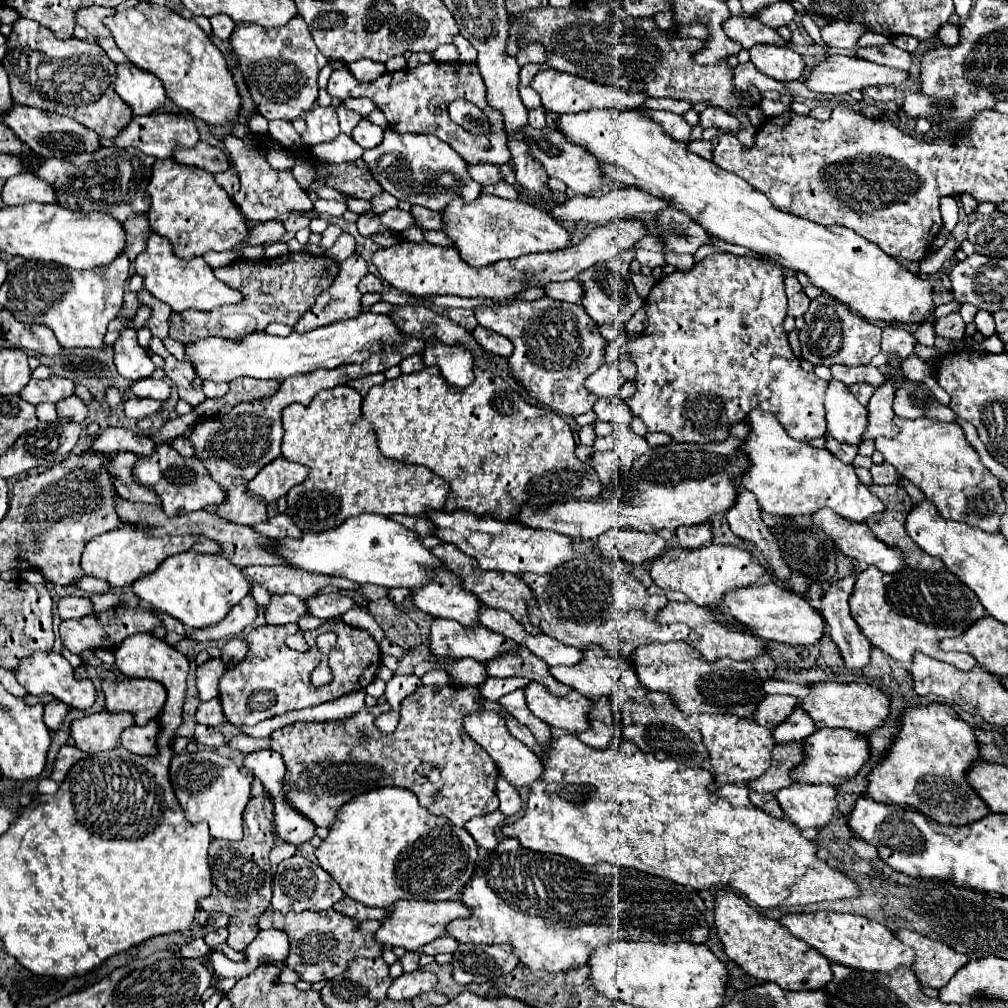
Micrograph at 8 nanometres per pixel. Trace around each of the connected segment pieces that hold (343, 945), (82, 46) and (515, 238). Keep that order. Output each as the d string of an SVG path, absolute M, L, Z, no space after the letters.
M266 910L260 920L258 928L276 928L284 930L290 940L290 954L286 960L286 966L306 982L318 982L318 980L332 980L334 976L340 976L344 970L348 970L350 960L356 958L380 958L384 944L380 944L374 934L380 928L380 922L356 922L350 916L344 916L336 910L328 912L288 912L280 914L274 910Z
M20 18L12 26L8 52L2 58L2 66L10 76L14 102L22 106L72 116L74 120L96 130L102 138L108 140L114 140L132 120L130 108L112 88L112 84L116 82L116 64L92 40L60 40L42 24Z
M478 196L472 204L454 198L452 204L442 210L446 218L444 232L452 238L454 248L470 266L488 266L504 258L518 258L522 254L556 252L572 246L570 232L544 210L538 210L520 200L504 200L498 196Z

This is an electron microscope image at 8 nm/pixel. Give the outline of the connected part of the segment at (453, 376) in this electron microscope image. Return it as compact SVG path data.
M434 340L432 344L426 342L422 360L426 366L438 366L444 380L458 388L466 388L474 380L472 354L460 346L448 346L438 340Z

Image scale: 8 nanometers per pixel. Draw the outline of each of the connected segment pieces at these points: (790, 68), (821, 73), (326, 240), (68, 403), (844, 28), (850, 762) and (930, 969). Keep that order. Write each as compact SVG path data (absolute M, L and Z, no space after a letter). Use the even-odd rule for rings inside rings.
M760 44L750 50L750 62L756 66L756 70L780 82L800 80L806 70L802 56L786 46L778 48L778 46Z
M830 56L826 58L822 64L818 64L806 84L810 90L814 92L820 92L820 94L846 94L850 90L866 90L870 86L878 86L878 84L892 84L892 86L898 86L898 84L904 84L906 80L910 78L910 72L908 70L898 70L898 68L884 68L880 64L872 64L868 60L860 60L858 56Z
M330 224L330 226L322 232L322 242L320 242L320 244L324 244L324 248L330 248L330 246L338 240L340 234L342 234L342 228L336 226L336 224Z
M70 396L66 400L60 400L56 404L56 410L58 410L60 418L68 418L68 420L78 422L78 424L82 424L86 420L86 416L88 416L88 408L78 396Z
M846 20L826 24L822 30L822 40L834 48L856 48L858 40L868 32L864 24L852 24Z
M822 728L810 734L804 740L804 750L806 750L806 760L800 764L794 772L792 778L796 782L804 784L832 784L840 786L846 780L852 780L858 776L860 768L868 762L870 756L870 746L864 734L852 732L852 730L838 730L838 728Z
M900 930L896 932L896 936L916 952L912 970L916 972L922 986L940 990L968 962L964 954L958 954L950 946L934 942L918 932Z

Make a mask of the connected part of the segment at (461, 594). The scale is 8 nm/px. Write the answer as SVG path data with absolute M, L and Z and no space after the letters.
M442 572L436 580L432 580L432 584L412 590L412 600L416 608L432 614L434 618L450 618L470 628L472 624L480 624L480 620L476 620L476 612L482 604L452 572Z

